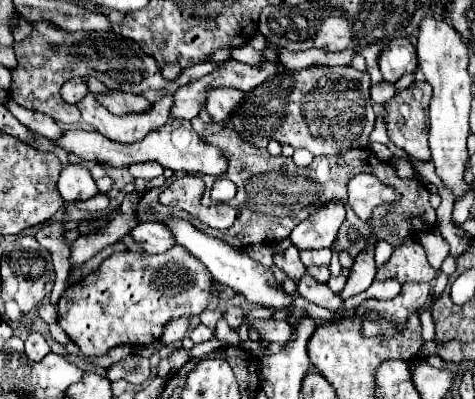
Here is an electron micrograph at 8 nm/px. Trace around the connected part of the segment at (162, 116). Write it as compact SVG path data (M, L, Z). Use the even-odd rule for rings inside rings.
M88 93L82 101L76 103L84 123L118 143L134 143L144 139L146 133L160 129L160 125L164 125L170 119L172 105L174 95L164 95L156 103L152 103L152 109L148 109L148 113L114 115L108 109L104 109L92 93Z

